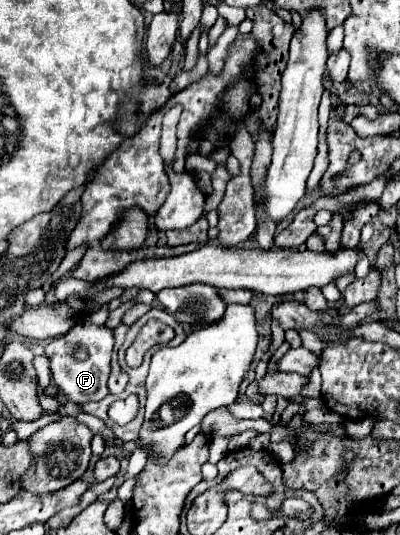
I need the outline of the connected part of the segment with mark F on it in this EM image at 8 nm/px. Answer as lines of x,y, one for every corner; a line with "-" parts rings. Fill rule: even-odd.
88,312
78,316
76,326
72,326
72,330
68,330
68,334
52,340
46,346
46,356
50,358
50,368
52,368
52,380
68,402
82,406
84,402
102,400
108,394
106,382
110,376
112,346
114,346
114,330
92,324
-
78,350
84,350
88,354
88,358
86,360
76,358

